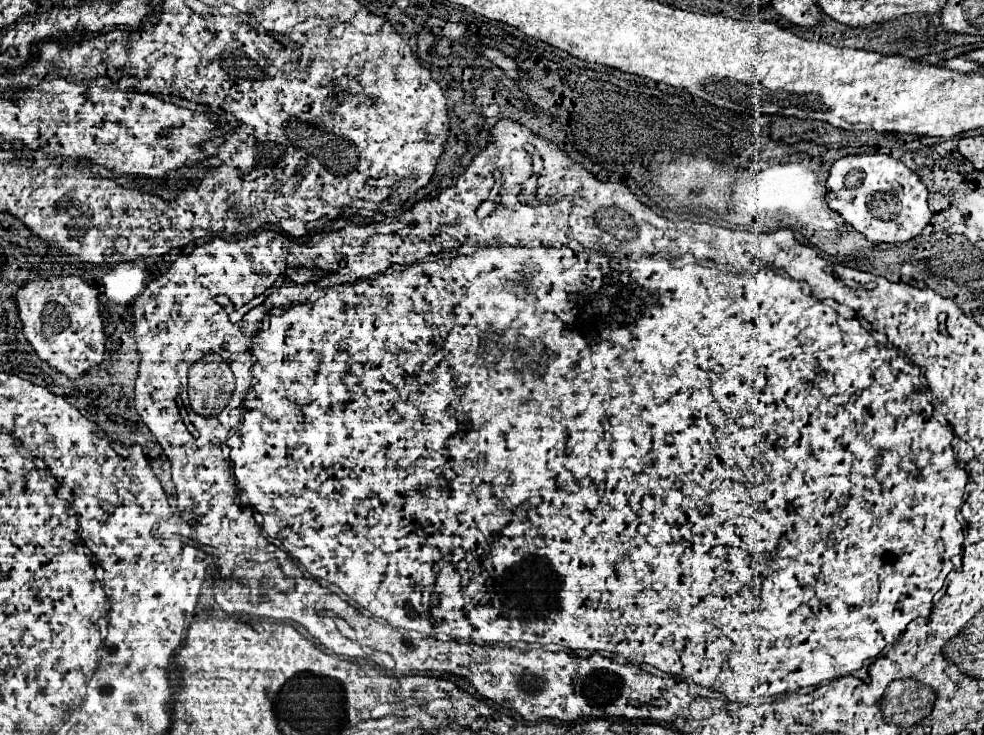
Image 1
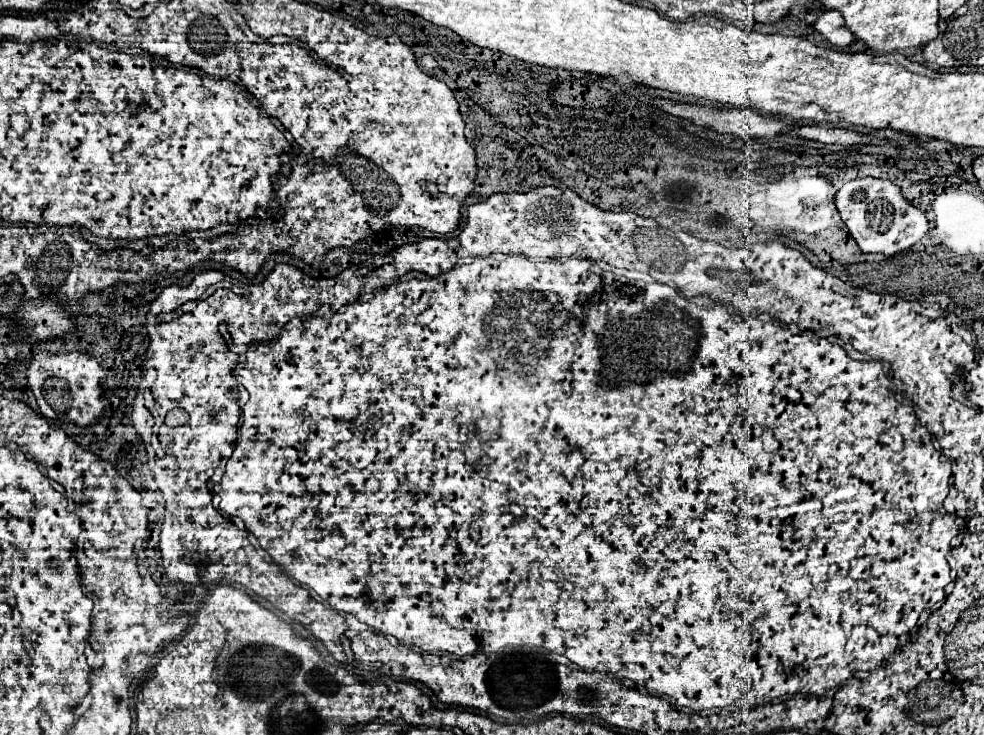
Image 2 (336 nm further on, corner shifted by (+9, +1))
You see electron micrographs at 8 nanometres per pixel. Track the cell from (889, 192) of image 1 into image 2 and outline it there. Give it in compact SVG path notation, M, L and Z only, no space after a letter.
M857 177L845 183L837 195L835 205L841 213L843 223L847 225L849 233L857 241L863 253L883 253L895 255L907 251L915 245L929 229L923 211L913 207L901 193L901 189L889 179L875 179L875 177Z

